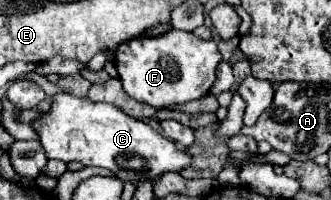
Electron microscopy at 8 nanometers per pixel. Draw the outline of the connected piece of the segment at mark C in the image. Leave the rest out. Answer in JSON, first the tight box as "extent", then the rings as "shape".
{"extent":[32,92,192,182],"shape":[[[66,92],[52,98],[50,108],[32,122],[32,128],[48,158],[64,162],[78,160],[84,166],[104,166],[114,170],[122,180],[138,182],[140,178],[156,178],[168,170],[178,172],[192,162],[186,152],[180,152],[172,140],[152,130],[146,122],[130,118],[112,104],[92,102]]]}

